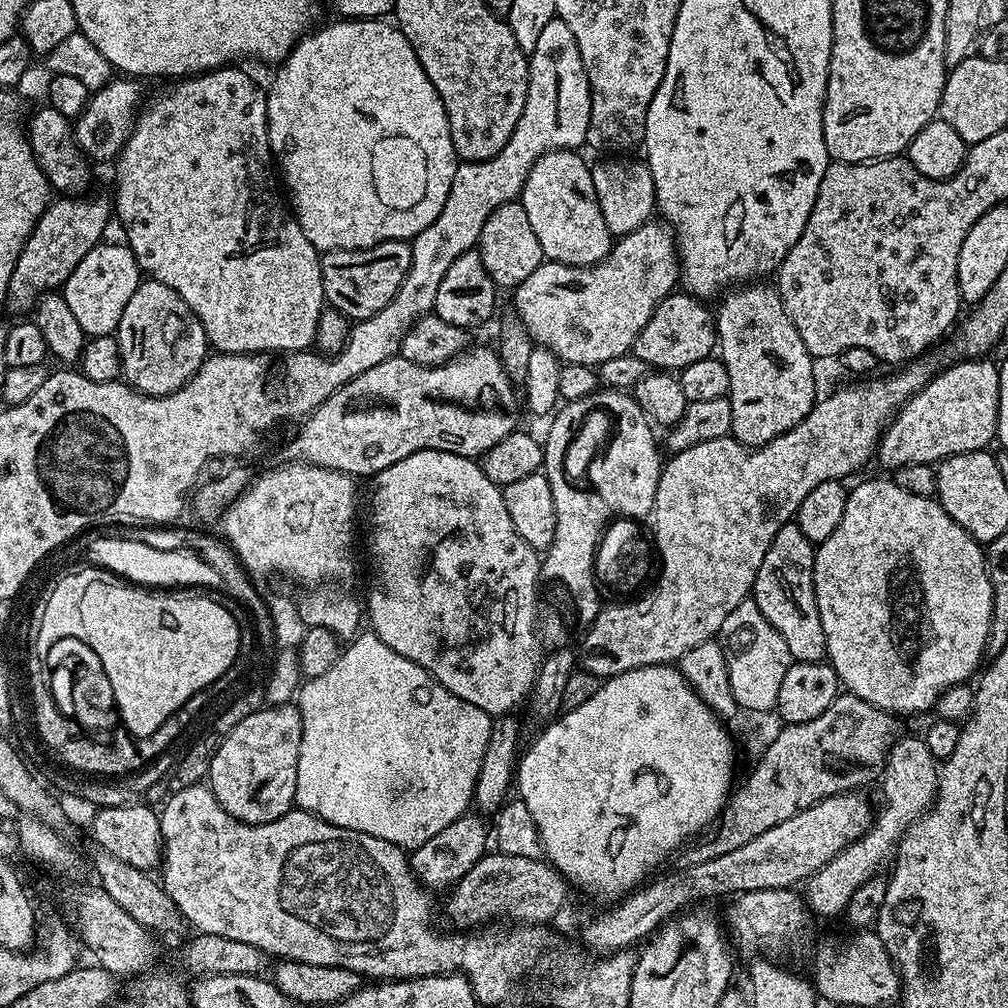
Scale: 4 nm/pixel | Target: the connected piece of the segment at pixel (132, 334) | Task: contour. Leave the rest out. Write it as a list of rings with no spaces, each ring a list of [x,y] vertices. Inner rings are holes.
[[[151,278],[134,290],[114,333],[120,351],[120,376],[129,388],[147,396],[178,390],[204,364],[210,352],[200,319],[170,286]]]

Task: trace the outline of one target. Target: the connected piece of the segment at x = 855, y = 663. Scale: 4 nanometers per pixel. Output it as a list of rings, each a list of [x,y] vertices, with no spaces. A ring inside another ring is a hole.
[[[892,478],[864,480],[861,484],[851,485],[846,498],[846,511],[842,513],[842,522],[838,522],[834,534],[830,534],[826,542],[819,544],[815,554],[812,581],[818,602],[818,614],[822,618],[822,630],[826,634],[826,660],[835,670],[841,685],[851,695],[878,706],[884,712],[903,718],[912,716],[915,712],[924,712],[927,708],[928,711],[935,709],[936,700],[946,689],[971,681],[977,675],[986,656],[988,636],[992,632],[992,583],[988,577],[988,561],[982,545],[970,533],[962,530],[962,526],[958,526],[958,522],[954,522],[954,518],[950,518],[946,510],[942,510],[939,500],[930,496],[910,494],[902,490],[902,486],[898,486]]]

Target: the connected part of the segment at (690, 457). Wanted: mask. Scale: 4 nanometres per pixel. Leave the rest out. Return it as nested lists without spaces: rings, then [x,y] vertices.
[[[924,362],[909,363],[903,370],[893,371],[896,373],[893,376],[886,377],[885,380],[869,379],[867,382],[856,382],[853,388],[840,388],[837,392],[830,393],[825,400],[824,397],[817,399],[816,404],[810,410],[810,414],[806,414],[806,418],[802,418],[802,422],[798,422],[798,426],[794,426],[786,434],[774,438],[768,444],[761,444],[751,448],[747,444],[741,444],[735,436],[729,434],[722,438],[713,438],[711,442],[698,442],[698,446],[690,446],[690,450],[682,450],[681,452],[669,455],[666,463],[660,469],[658,490],[656,491],[654,506],[650,513],[650,520],[656,523],[654,543],[656,545],[660,567],[658,579],[655,581],[657,584],[645,596],[640,596],[637,600],[630,601],[629,604],[616,604],[613,608],[608,608],[608,606],[601,607],[596,619],[592,621],[590,627],[585,631],[589,632],[584,636],[585,656],[581,655],[579,657],[579,667],[584,670],[590,670],[592,675],[597,678],[614,677],[622,674],[626,670],[634,670],[642,666],[679,662],[687,651],[694,650],[700,643],[706,643],[708,640],[713,639],[722,626],[722,622],[729,617],[730,612],[739,603],[742,603],[743,600],[749,599],[752,587],[754,586],[754,578],[758,574],[758,566],[762,566],[762,558],[766,558],[766,550],[770,550],[770,542],[774,542],[774,534],[778,534],[778,530],[782,524],[789,523],[795,517],[798,506],[802,506],[806,494],[810,494],[810,490],[814,490],[814,486],[818,486],[818,482],[826,482],[827,480],[843,481],[845,479],[844,476],[858,471],[871,456],[873,459],[881,435],[884,429],[888,427],[892,417],[899,412],[902,405],[911,396],[918,394],[918,390],[926,387],[928,381],[938,371],[937,365],[920,363]]]

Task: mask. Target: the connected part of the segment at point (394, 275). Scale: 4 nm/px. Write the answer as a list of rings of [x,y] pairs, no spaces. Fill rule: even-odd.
[[[387,240],[369,248],[356,248],[353,252],[334,250],[323,253],[320,269],[325,301],[349,321],[370,318],[398,294],[398,286],[402,286],[411,261],[412,246],[407,240]]]

